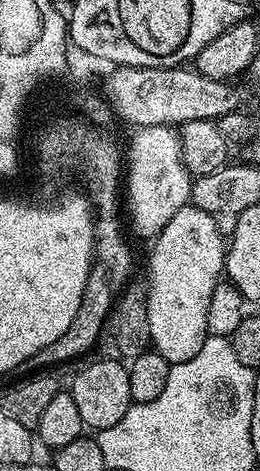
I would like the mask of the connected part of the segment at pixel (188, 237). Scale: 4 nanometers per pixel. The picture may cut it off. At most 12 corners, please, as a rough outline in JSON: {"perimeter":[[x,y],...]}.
{"perimeter":[[189,204],[153,239],[153,349],[169,365],[208,337],[226,240]]}

